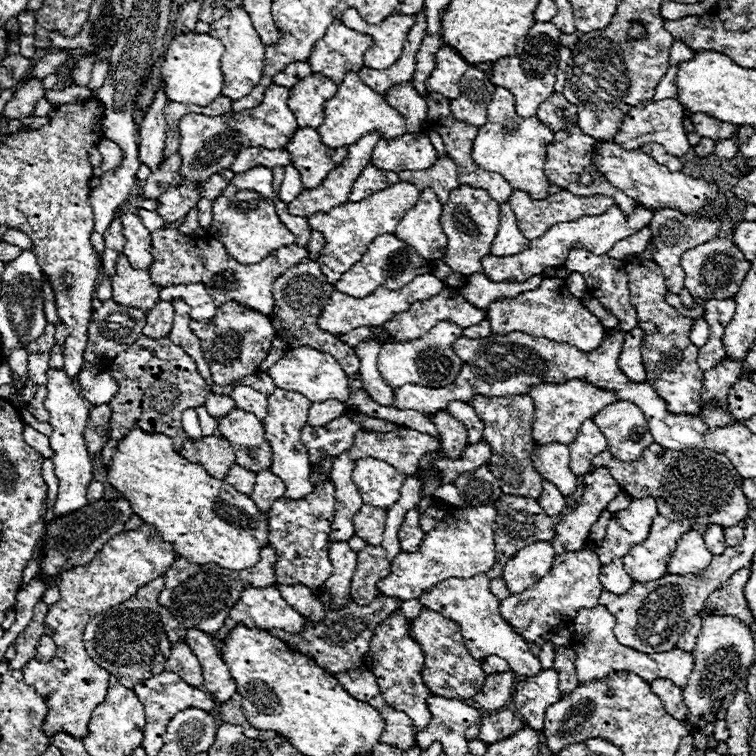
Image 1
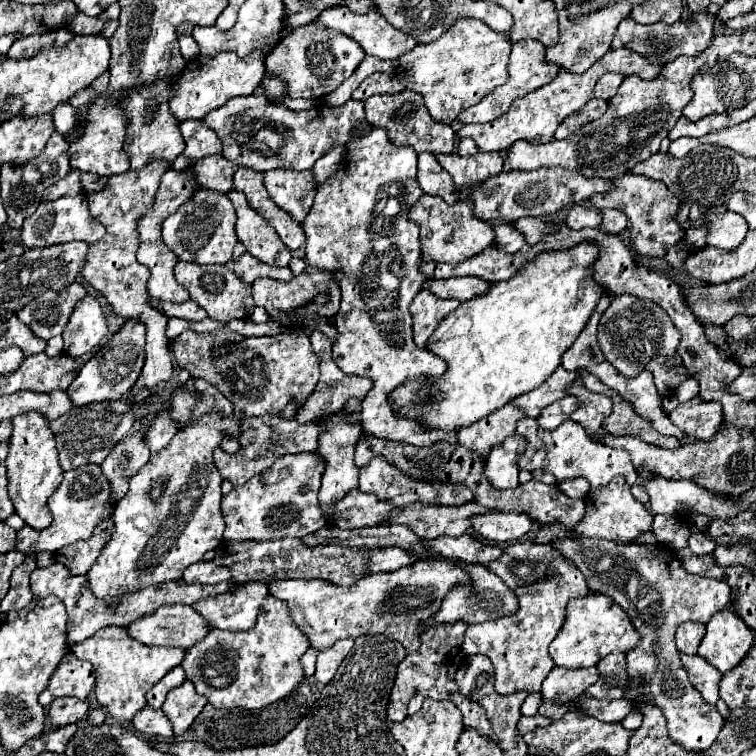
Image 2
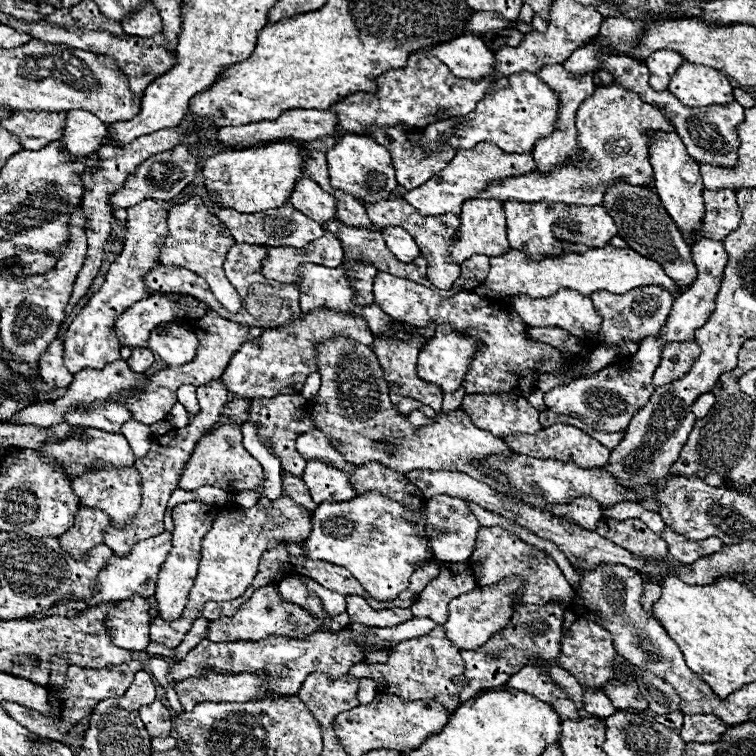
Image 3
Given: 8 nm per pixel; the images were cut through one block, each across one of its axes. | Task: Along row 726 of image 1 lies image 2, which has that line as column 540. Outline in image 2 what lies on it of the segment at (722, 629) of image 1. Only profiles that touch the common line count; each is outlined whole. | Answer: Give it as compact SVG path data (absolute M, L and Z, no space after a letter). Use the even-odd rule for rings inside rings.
M554 666L550 676L542 684L542 698L552 700L558 704L568 704L574 698L578 698L588 686L592 686L598 680L596 666L592 668L578 668L578 670L566 670L560 666Z

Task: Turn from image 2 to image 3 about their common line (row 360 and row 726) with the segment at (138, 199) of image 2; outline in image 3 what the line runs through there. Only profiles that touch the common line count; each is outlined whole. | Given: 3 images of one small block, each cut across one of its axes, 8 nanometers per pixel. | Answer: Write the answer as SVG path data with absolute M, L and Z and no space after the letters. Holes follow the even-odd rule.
M154 700L148 706L142 706L140 710L140 718L146 726L146 730L150 732L152 738L166 738L172 732L172 716L170 712L164 708L164 704L160 700Z

